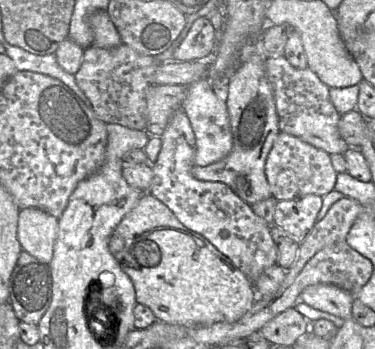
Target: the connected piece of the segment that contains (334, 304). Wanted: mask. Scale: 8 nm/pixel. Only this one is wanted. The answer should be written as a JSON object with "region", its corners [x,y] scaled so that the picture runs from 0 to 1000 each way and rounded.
{"region":[[[845,814],[819,822],[800,862],[813,871],[912,911],[939,914],[939,871],[947,848],[923,831],[880,814]]]}

